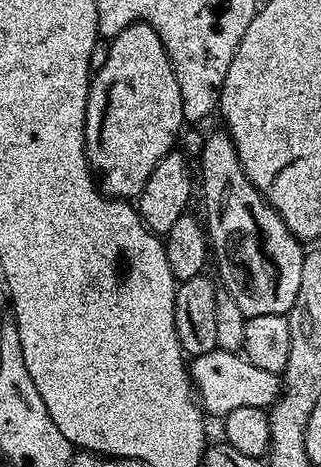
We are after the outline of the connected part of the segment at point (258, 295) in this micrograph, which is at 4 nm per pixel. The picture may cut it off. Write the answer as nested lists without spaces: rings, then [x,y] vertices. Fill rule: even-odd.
[[[219,130],[211,136],[207,135],[202,142],[200,159],[202,159],[200,192],[202,188],[202,208],[206,211],[204,227],[209,243],[212,245],[213,263],[214,260],[218,263],[217,279],[220,284],[222,279],[221,287],[248,318],[260,314],[287,315],[300,294],[303,245],[291,234],[288,226],[284,226],[278,211],[258,193],[256,186],[252,186],[252,182],[248,182],[248,174],[244,174],[240,166],[240,158],[236,154],[236,146],[229,132]]]

